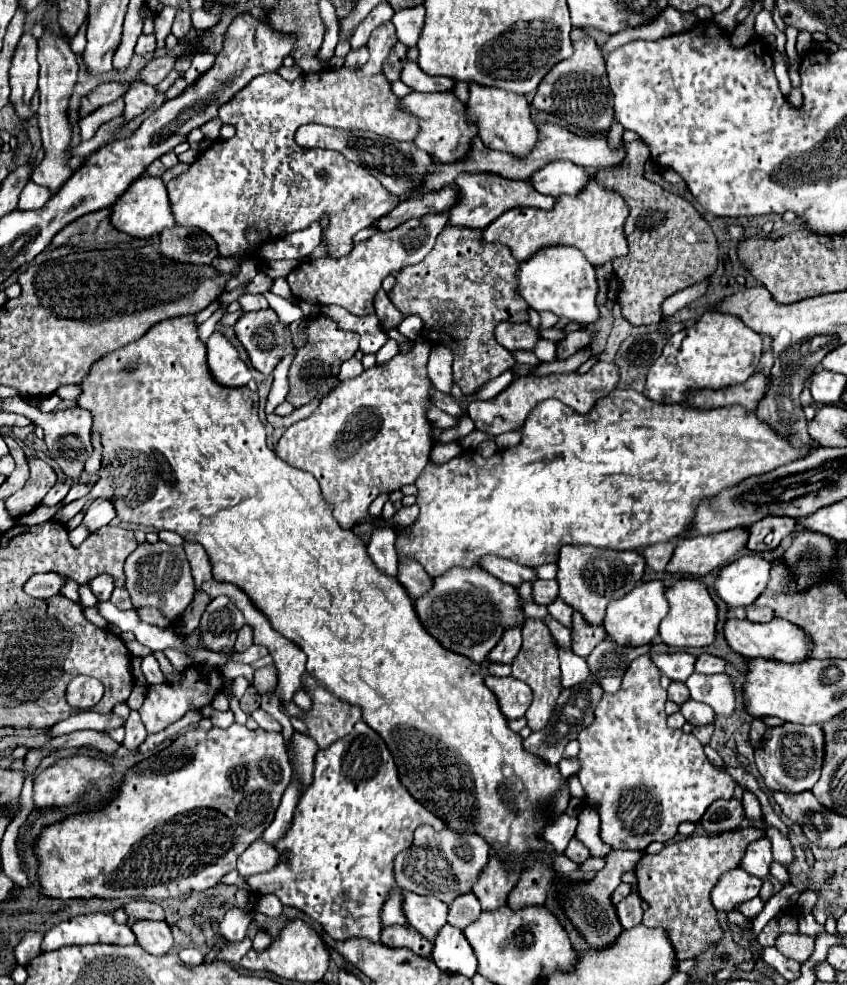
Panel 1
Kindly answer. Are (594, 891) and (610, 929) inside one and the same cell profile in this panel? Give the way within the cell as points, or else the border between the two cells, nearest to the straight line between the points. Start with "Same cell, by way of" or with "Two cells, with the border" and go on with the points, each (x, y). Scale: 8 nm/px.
Same cell, by way of (603, 909)

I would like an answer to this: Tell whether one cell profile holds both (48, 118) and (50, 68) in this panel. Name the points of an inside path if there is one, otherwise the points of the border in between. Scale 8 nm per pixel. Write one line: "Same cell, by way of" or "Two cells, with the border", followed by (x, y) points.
Same cell, by way of (52, 95)

